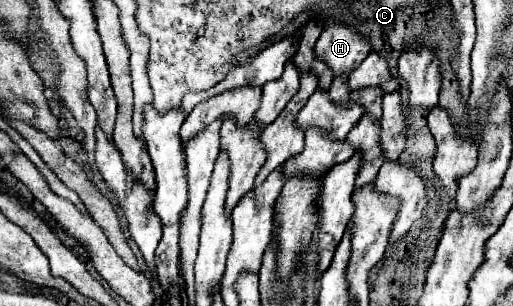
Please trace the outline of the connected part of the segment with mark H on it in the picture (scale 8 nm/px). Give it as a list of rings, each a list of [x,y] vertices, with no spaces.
[[[336,24],[320,34],[314,54],[334,76],[348,76],[370,54],[370,44],[354,28]]]

